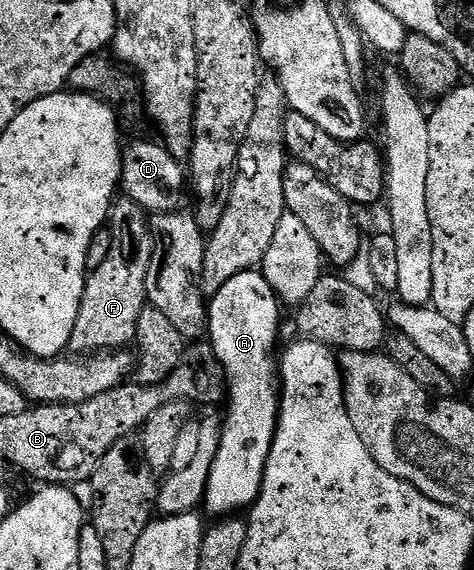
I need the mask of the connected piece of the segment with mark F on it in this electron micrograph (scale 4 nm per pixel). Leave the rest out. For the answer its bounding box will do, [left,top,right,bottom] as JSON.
[70,198,156,357]

